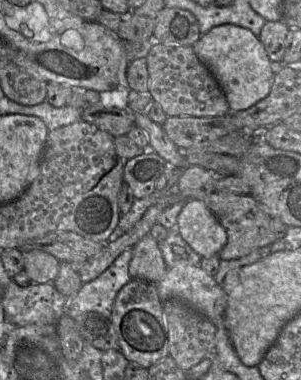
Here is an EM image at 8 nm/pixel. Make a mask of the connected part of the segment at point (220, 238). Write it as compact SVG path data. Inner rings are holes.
M187 200L177 217L182 238L202 258L218 255L227 243L227 233L201 200Z

